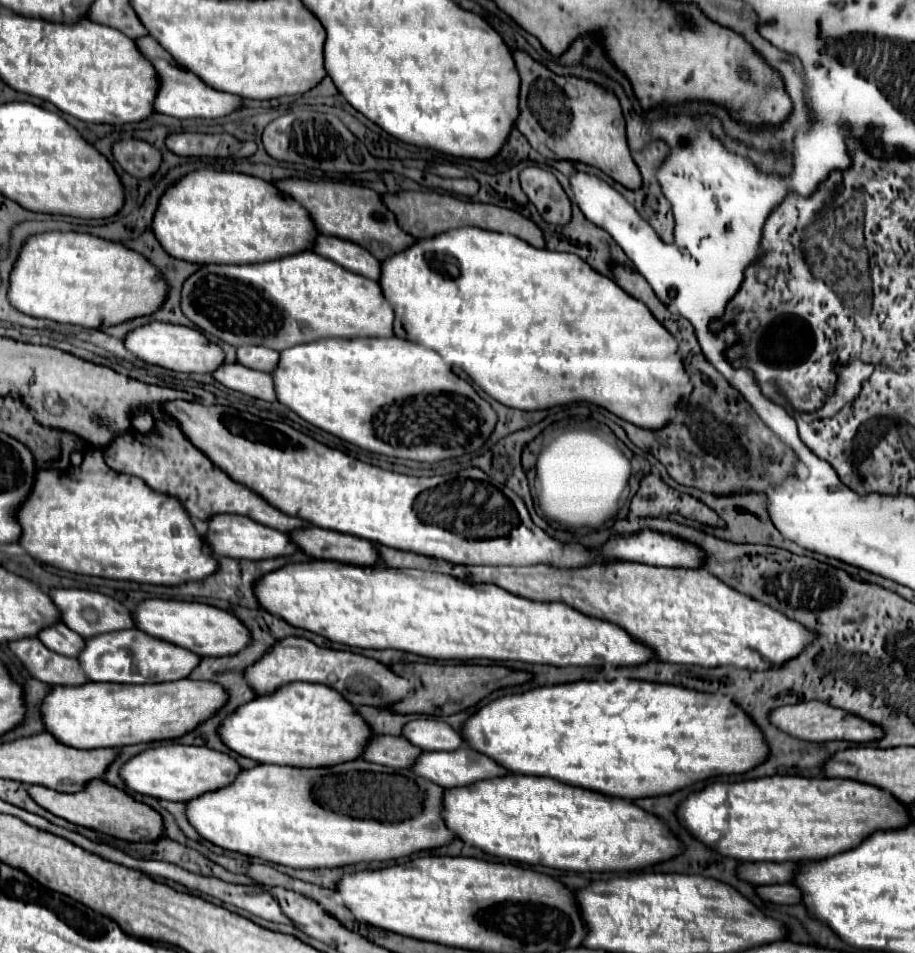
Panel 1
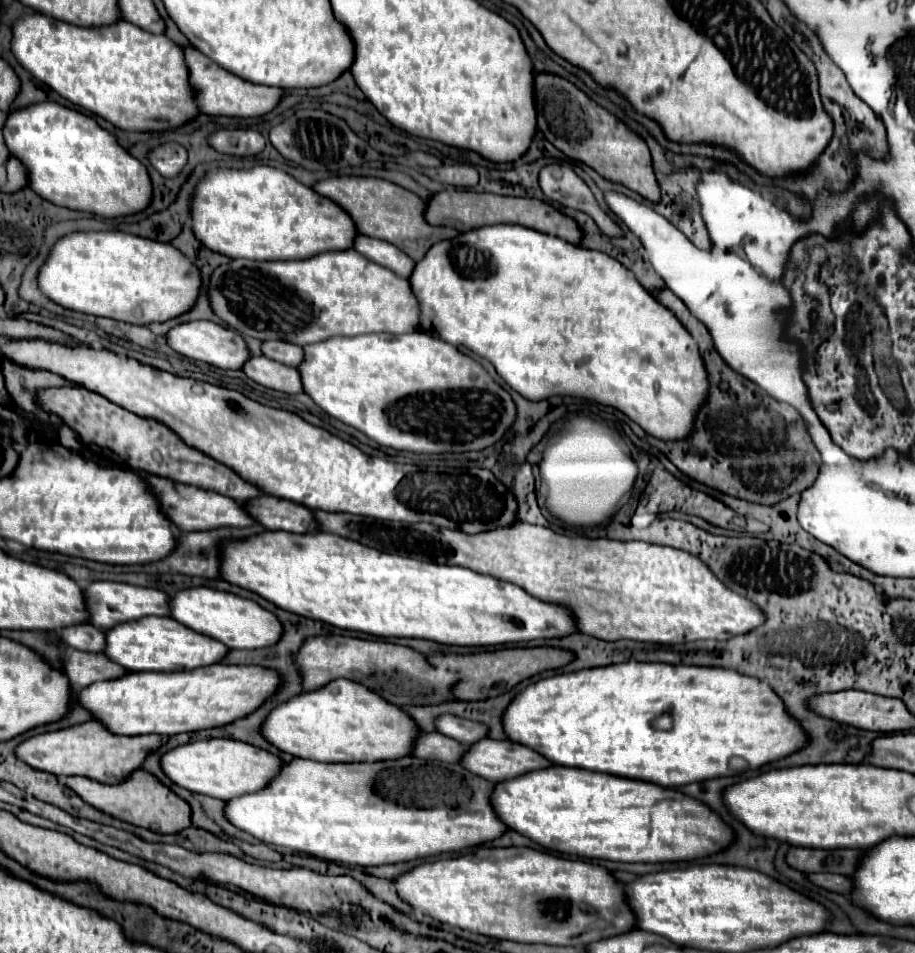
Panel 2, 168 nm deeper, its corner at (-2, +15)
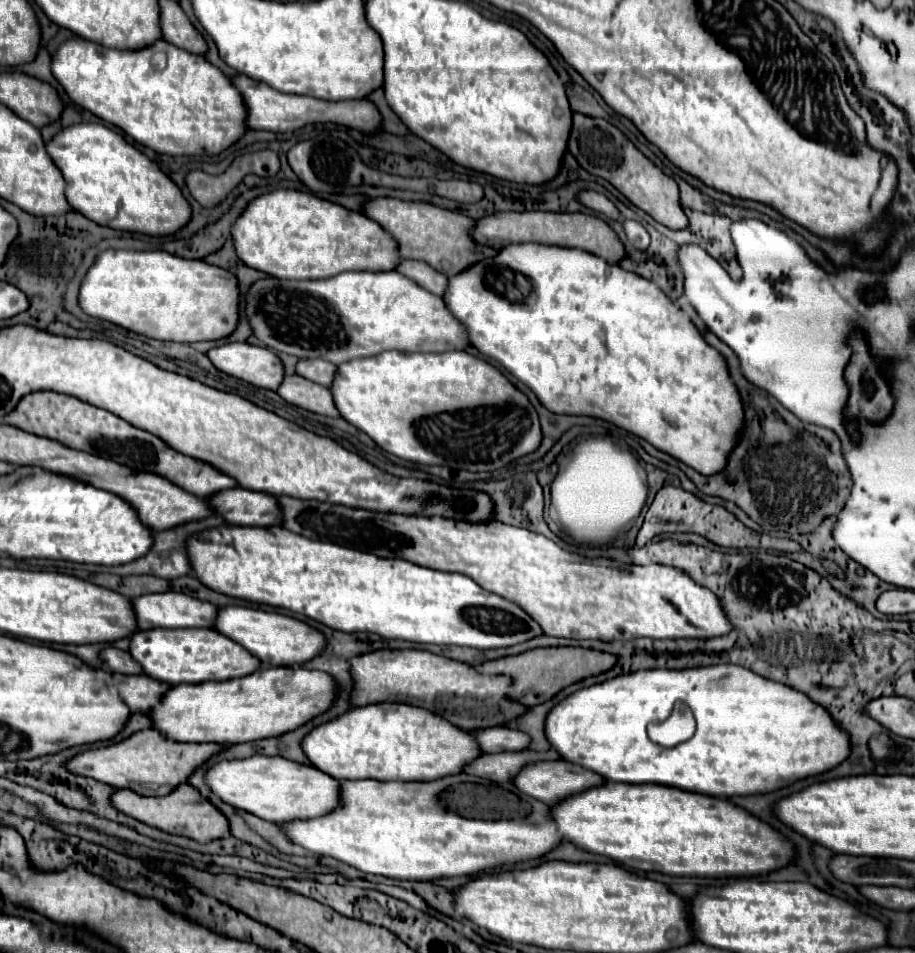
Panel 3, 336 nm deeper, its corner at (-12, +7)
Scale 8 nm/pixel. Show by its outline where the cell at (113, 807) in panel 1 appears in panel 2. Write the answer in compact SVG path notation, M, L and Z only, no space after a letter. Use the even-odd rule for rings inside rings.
M137 770L137 772L133 772L133 776L129 780L121 782L121 784L113 784L113 786L101 784L91 778L81 778L81 776L61 778L61 782L65 786L73 788L87 804L91 804L119 820L125 820L129 824L143 826L143 828L149 828L149 830L161 832L161 834L177 834L185 828L193 828L191 806L183 798L179 798L171 788L161 784L157 776L153 776L145 770Z

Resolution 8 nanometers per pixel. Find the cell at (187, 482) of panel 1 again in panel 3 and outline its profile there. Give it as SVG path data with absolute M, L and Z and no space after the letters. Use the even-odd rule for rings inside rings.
M49 390L31 392L21 398L21 402L17 404L17 408L11 414L5 416L5 424L13 424L13 426L33 432L37 436L57 440L69 448L97 454L101 458L109 458L119 464L143 470L143 472L161 474L163 478L171 480L173 484L183 486L187 492L201 496L201 498L211 498L213 494L217 494L221 490L229 490L229 488L237 486L237 482L231 476L215 470L211 464L205 464L197 458L185 456L185 454L173 450L171 446L167 446L155 434L135 428L129 422L125 422L123 418L119 418L103 408L97 408L93 404L87 404L75 396L57 394L57 392L49 392Z

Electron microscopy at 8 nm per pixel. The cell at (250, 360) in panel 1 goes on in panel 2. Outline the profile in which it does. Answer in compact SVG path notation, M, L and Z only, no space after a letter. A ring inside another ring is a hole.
M269 340L263 342L263 354L275 362L281 362L285 366L299 366L303 360L303 348L289 342Z

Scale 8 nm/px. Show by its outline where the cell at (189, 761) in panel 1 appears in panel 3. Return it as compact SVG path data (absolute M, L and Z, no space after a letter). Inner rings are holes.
M255 754L241 760L219 760L205 772L205 782L213 794L233 808L251 812L269 822L323 816L337 806L339 782L315 766L297 764L283 756Z

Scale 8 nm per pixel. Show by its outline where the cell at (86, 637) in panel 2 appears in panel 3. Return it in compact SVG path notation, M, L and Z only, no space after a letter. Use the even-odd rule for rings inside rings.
M107 646L105 650L99 652L99 658L107 662L107 670L119 672L119 674L141 674L141 666L135 664L129 652L117 650L113 646Z

